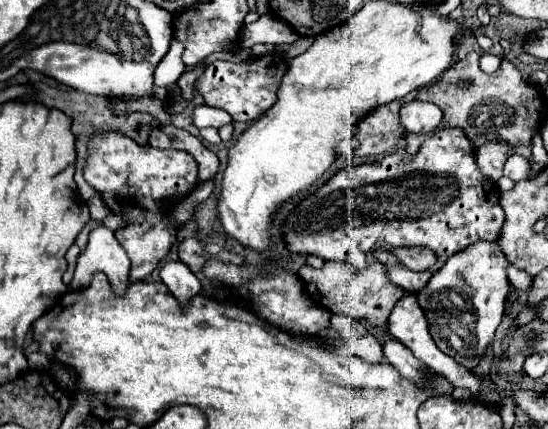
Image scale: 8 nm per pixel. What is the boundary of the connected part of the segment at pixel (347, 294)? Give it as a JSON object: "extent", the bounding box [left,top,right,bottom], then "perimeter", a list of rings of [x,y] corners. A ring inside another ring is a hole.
{"extent":[299,261,405,328],"perimeter":[[[326,261],[321,270],[308,265],[303,266],[299,270],[299,277],[303,278],[303,282],[305,281],[307,292],[309,294],[313,292],[315,302],[319,302],[321,306],[329,308],[331,312],[363,314],[371,326],[379,326],[379,328],[387,324],[395,302],[405,294],[403,290],[399,290],[399,286],[391,284],[391,280],[387,278],[385,266],[381,266],[379,262],[371,262],[367,270],[355,270],[347,262]]]}

